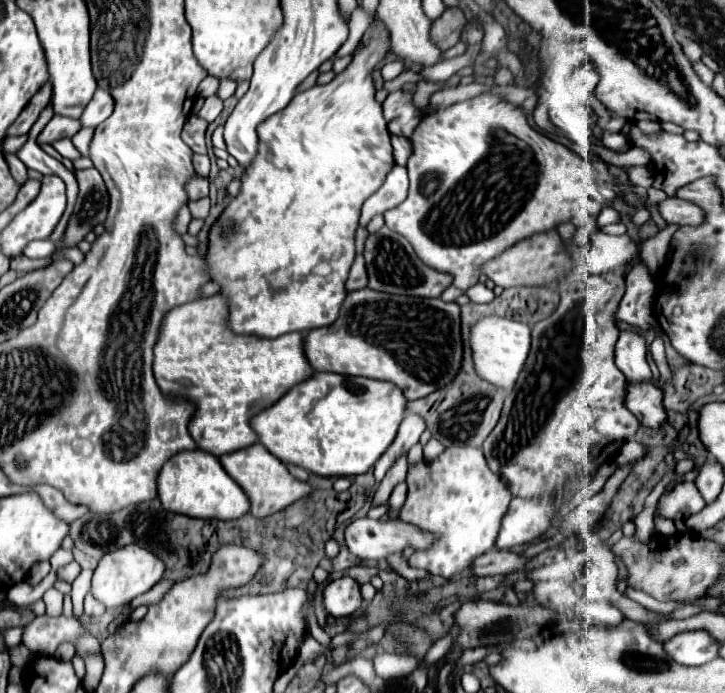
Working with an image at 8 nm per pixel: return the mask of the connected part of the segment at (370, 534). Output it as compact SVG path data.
M359 518L353 520L345 530L345 546L361 560L381 560L395 552L403 552L407 546L413 550L425 550L431 548L435 540L435 534L425 532L417 528L415 524L407 524L401 518L387 518L387 520L371 520L371 518Z

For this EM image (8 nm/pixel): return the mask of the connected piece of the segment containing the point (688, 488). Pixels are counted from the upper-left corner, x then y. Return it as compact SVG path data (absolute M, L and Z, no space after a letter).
M681 482L681 484L675 484L671 492L659 498L655 516L661 516L673 522L685 522L689 516L701 510L703 510L703 498L695 482Z

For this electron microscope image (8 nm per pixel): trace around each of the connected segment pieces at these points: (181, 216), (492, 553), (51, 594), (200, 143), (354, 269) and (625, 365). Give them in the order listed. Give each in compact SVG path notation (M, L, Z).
M185 204L185 206L181 206L179 212L177 212L177 216L175 216L175 220L173 220L173 228L175 228L179 234L185 234L189 222L191 222L191 214L189 214L189 208L187 208L187 204Z
M489 550L477 560L471 562L469 570L475 576L491 576L491 574L511 574L519 570L527 560L523 560L519 554L509 552L509 550Z
M49 588L43 594L43 602L47 604L47 614L49 616L59 616L61 614L61 606L63 606L63 594L55 588Z
M189 116L185 126L183 126L183 132L181 132L181 138L183 142L193 150L193 152L199 152L199 154L207 154L207 146L205 146L205 130L207 130L207 122L197 118L197 116Z
M357 256L353 266L351 266L351 272L349 272L349 280L347 280L347 290L359 290L359 288L365 288L367 286L367 270L365 270L365 260L363 256Z
M623 330L615 348L615 364L625 374L627 382L647 382L651 380L651 370L645 362L647 346L645 338L635 330Z

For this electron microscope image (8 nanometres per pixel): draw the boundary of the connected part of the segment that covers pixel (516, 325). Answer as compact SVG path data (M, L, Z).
M485 316L471 326L471 350L473 350L473 366L481 380L499 386L507 394L515 386L515 380L527 360L531 348L531 328L527 324L501 318L501 316Z

